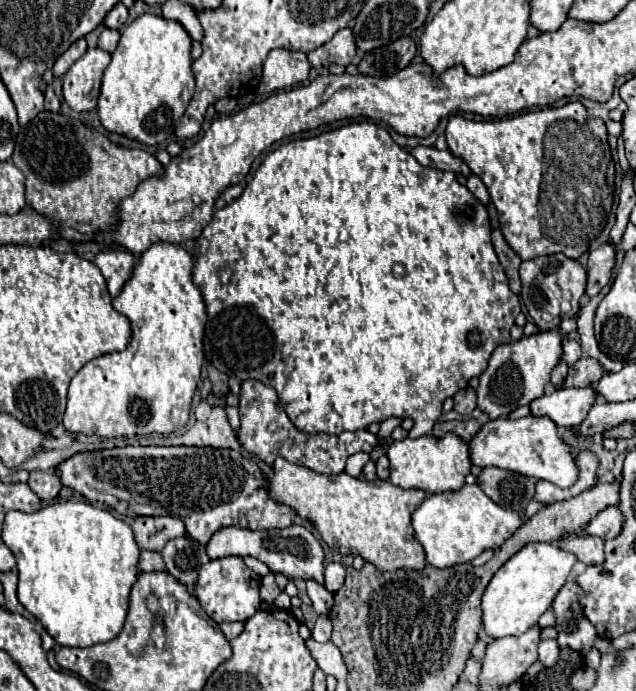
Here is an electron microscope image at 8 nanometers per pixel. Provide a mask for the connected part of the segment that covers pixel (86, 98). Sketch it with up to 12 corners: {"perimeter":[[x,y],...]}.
{"perimeter":[[87,50],[63,76],[75,112],[97,108],[111,54]]}

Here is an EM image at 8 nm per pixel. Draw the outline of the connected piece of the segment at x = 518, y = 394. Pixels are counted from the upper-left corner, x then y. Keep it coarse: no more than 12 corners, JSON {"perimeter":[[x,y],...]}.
{"perimeter":[[559,330],[499,344],[477,406],[495,420],[543,396]]}

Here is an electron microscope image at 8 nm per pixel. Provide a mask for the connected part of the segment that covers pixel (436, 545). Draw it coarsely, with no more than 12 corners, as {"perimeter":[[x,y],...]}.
{"perimeter":[[473,484],[411,514],[427,564],[449,568],[499,548],[521,512]]}

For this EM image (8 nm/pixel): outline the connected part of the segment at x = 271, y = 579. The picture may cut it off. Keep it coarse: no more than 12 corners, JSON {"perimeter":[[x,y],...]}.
{"perimeter":[[275,576],[261,580],[261,600],[273,602],[279,596]]}

